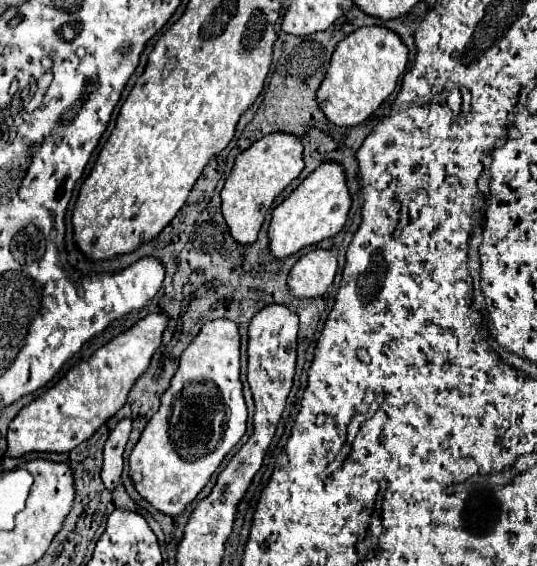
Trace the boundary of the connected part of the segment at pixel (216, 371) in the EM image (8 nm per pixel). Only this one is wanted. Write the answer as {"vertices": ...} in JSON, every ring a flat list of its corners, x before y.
{"vertices":[[211,320,207,322,195,340,181,354,179,368,171,380,171,386,161,396,161,408,147,422,137,446,129,456,131,480,135,490,153,504,159,512,177,516,187,510,207,486,213,472,219,468,229,450,241,440,247,430,247,406,243,400,241,386,241,336,237,324,231,320]]}

